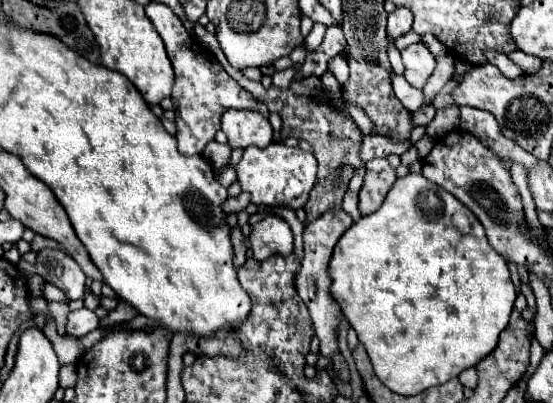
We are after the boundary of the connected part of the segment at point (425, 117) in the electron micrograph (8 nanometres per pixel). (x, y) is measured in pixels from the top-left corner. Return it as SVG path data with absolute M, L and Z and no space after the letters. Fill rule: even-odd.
M420 107L420 111L414 113L414 125L416 125L416 127L418 127L418 125L428 125L428 123L432 121L432 117L434 117L434 109L430 109L430 107Z

